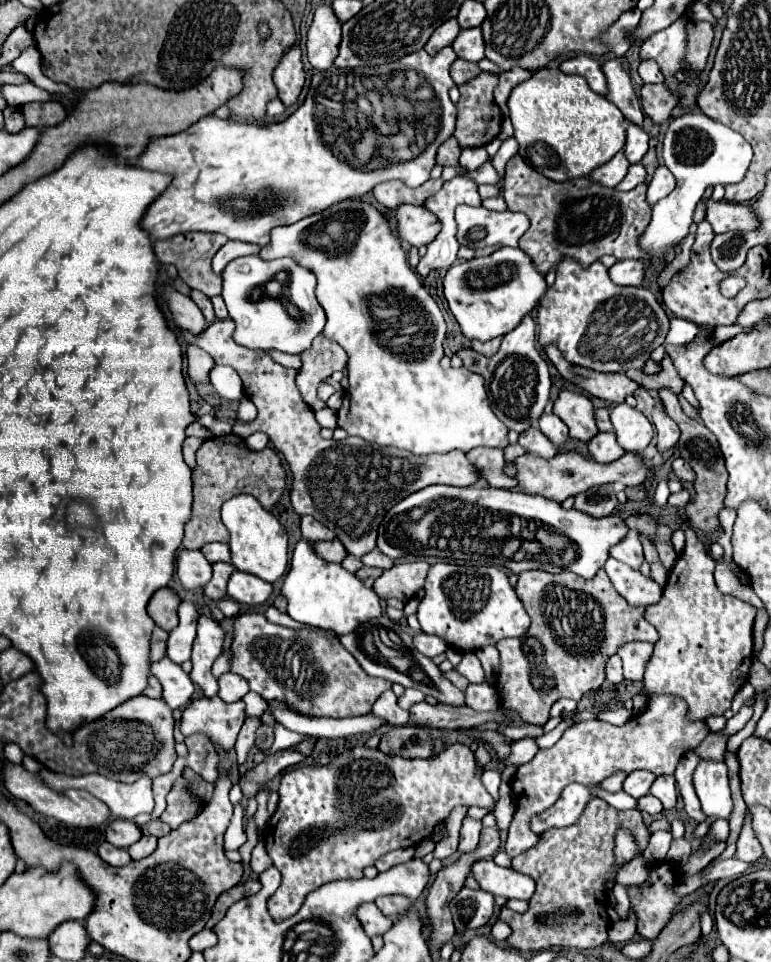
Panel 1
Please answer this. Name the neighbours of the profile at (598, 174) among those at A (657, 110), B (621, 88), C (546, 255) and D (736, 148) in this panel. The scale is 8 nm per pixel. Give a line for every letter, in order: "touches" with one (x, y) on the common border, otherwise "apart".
A: apart
B: apart
C: touches (599, 183)
D: apart

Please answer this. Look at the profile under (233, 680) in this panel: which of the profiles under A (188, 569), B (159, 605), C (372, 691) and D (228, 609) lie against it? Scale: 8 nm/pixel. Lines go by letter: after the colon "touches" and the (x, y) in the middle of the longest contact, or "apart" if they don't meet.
A: apart
B: apart
C: touches (243, 678)
D: apart

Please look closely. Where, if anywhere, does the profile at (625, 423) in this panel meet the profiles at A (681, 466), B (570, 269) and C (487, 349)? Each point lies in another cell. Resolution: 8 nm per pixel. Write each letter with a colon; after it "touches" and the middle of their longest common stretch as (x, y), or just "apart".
A: apart
B: apart
C: apart

